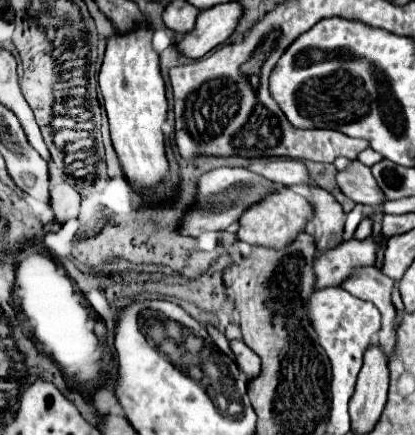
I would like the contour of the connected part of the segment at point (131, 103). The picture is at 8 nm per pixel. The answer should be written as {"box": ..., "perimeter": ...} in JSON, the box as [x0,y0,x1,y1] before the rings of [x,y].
{"box":[99,28,169,192],"perimeter":[[[137,28],[135,32],[109,38],[99,72],[99,86],[105,100],[113,148],[127,182],[135,192],[147,192],[169,176],[163,134],[163,122],[167,120],[167,98],[159,72],[159,56],[151,48],[151,36],[151,28]]]}

